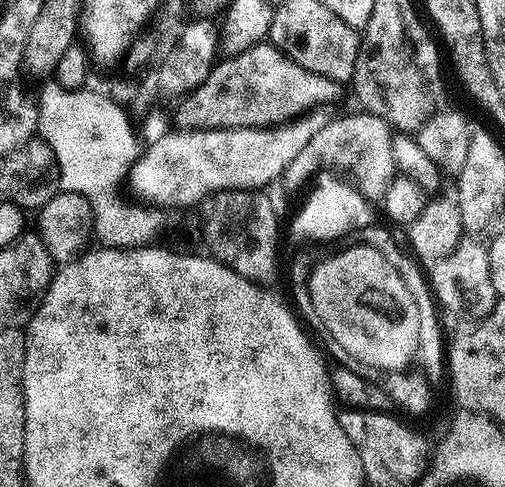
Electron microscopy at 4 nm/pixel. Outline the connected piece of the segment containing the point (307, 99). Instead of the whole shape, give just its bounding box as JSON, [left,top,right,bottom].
[175,42,337,128]

